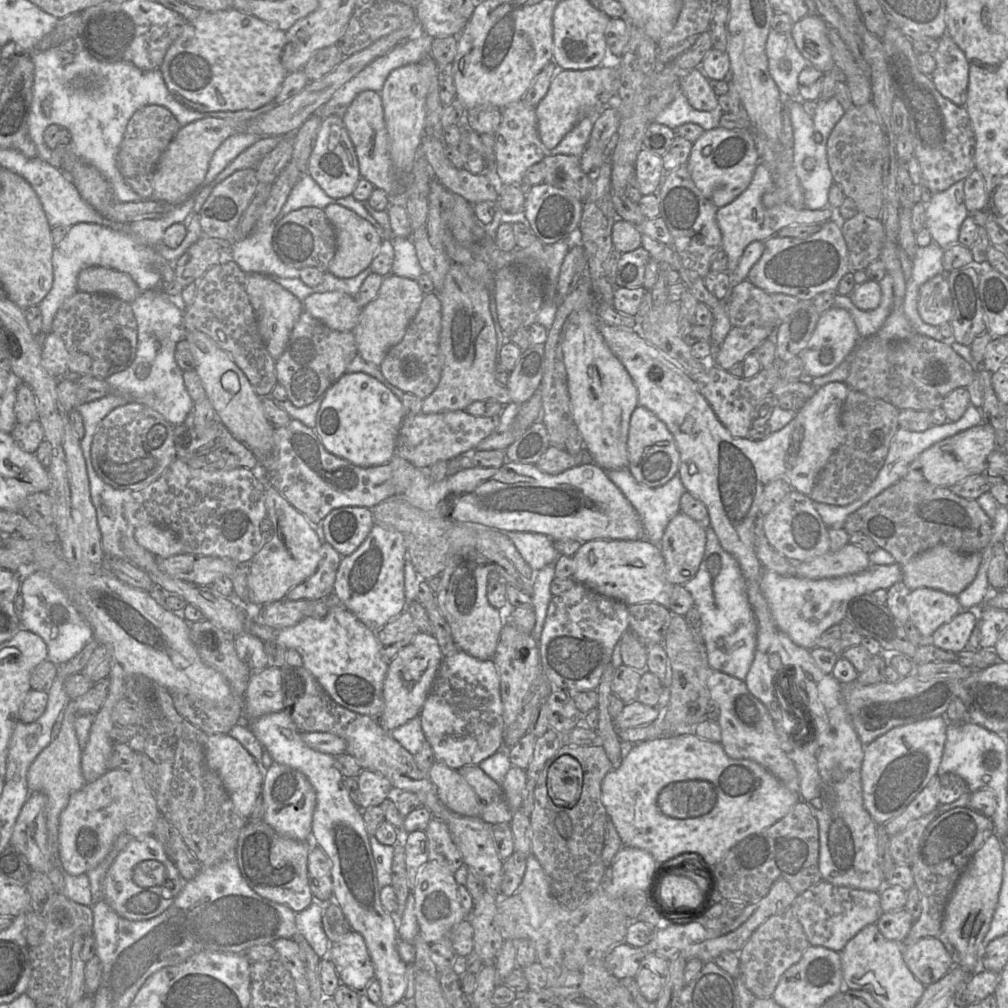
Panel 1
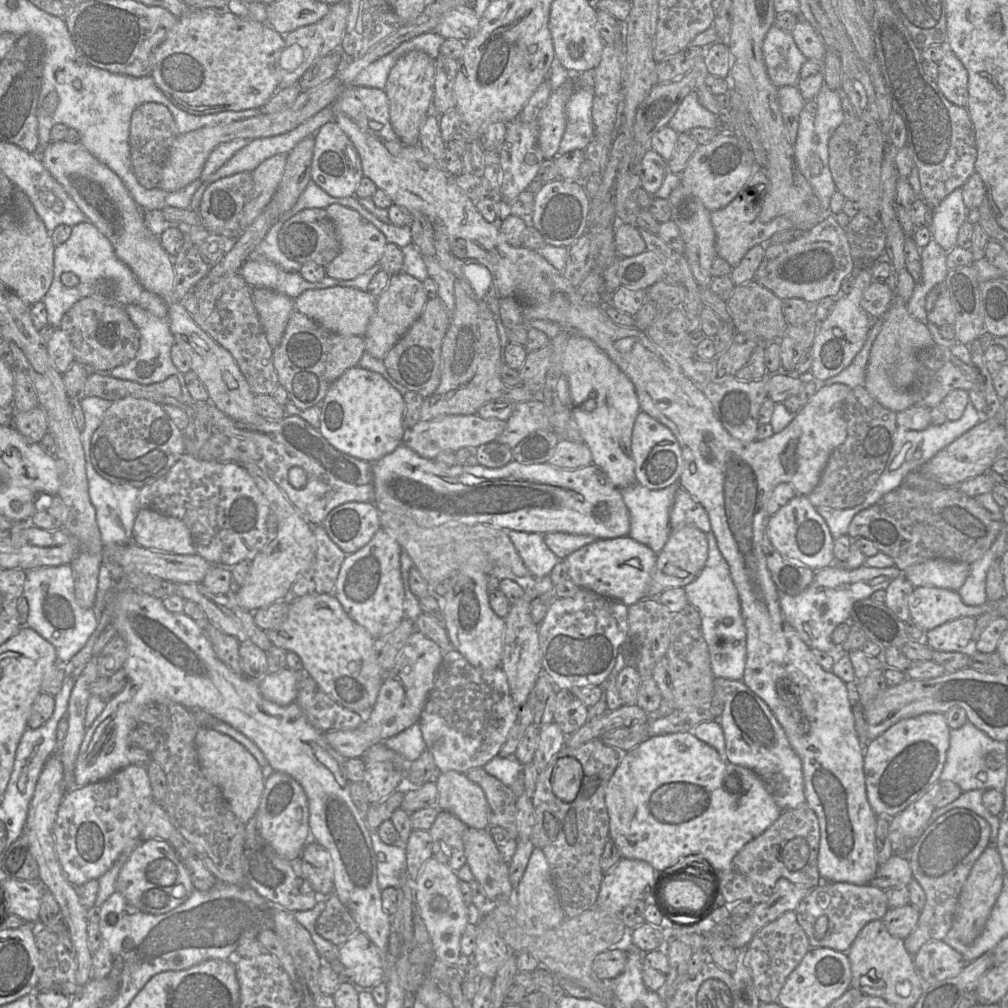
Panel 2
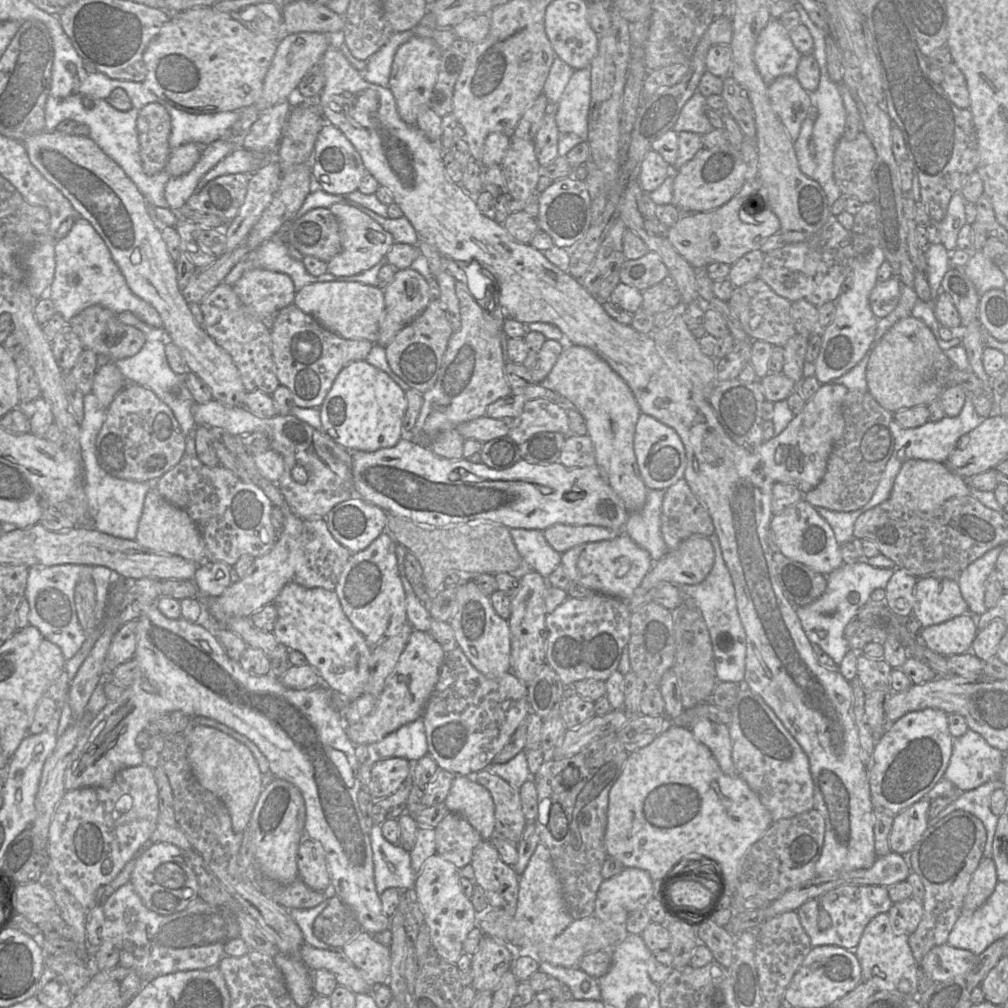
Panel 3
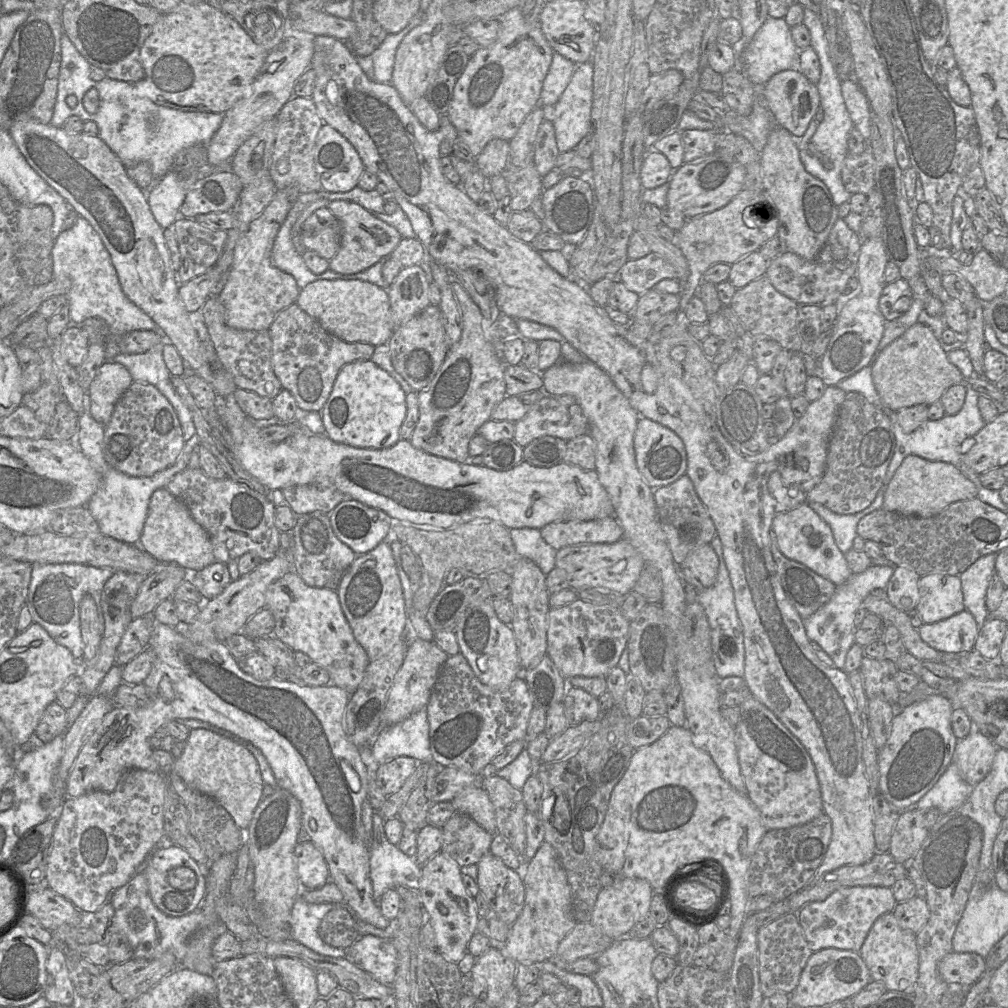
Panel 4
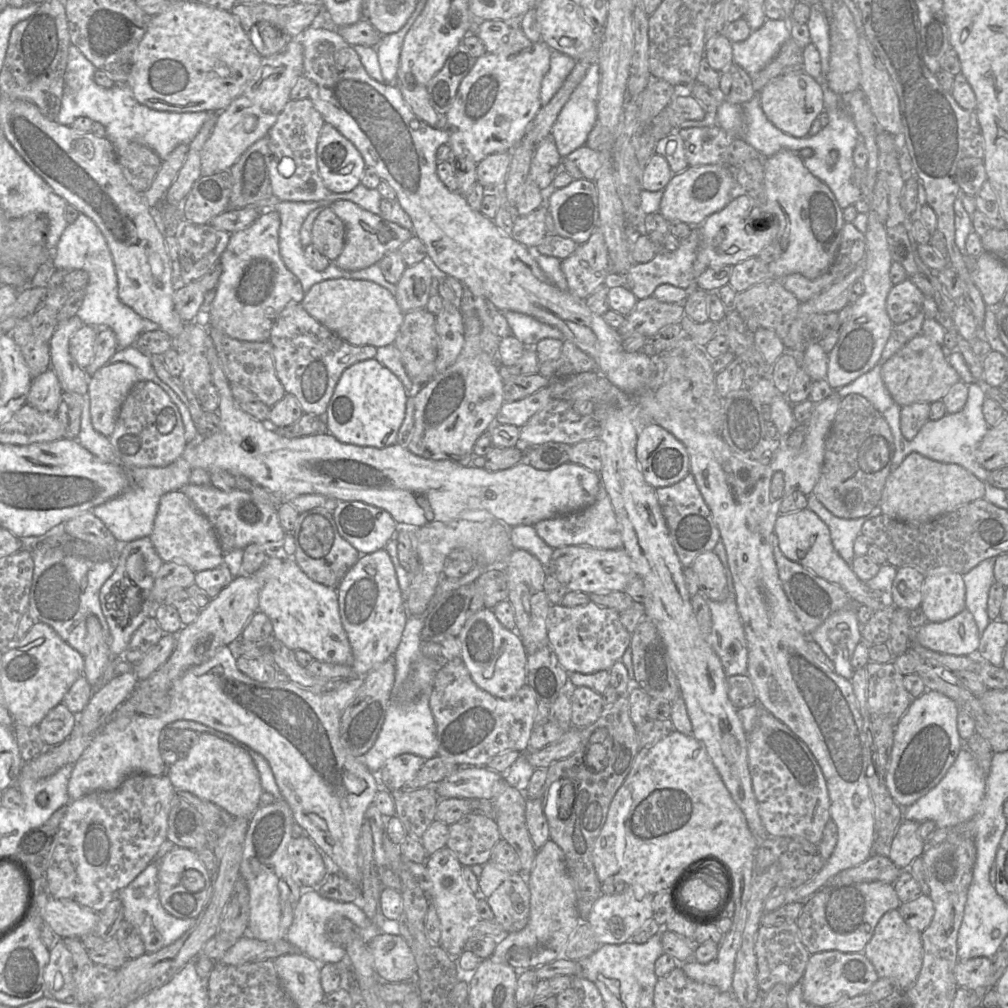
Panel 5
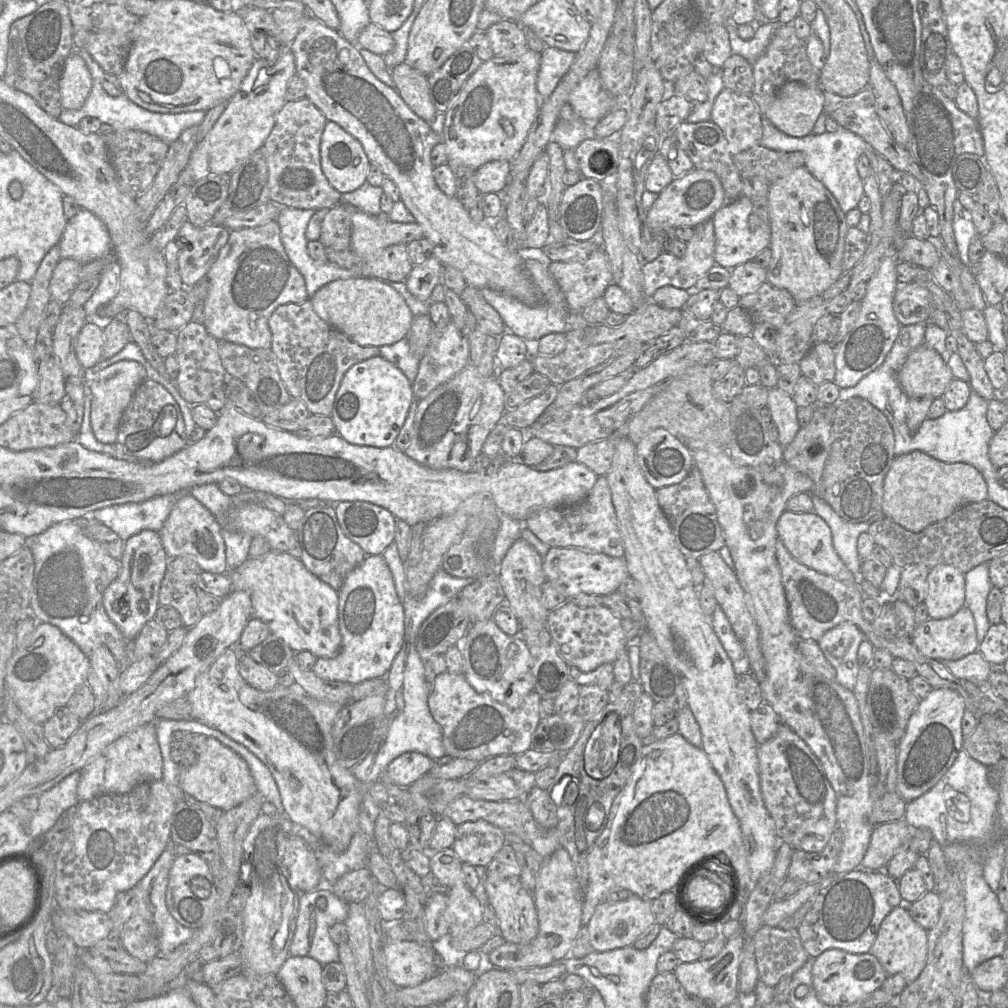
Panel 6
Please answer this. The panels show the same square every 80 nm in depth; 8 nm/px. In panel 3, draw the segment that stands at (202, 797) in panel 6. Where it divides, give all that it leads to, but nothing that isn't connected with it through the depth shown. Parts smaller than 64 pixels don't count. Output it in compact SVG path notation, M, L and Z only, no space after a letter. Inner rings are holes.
M195 726L190 734L188 761L202 787L212 792L226 806L235 832L242 833L263 790L262 773L251 751L231 736L211 727Z

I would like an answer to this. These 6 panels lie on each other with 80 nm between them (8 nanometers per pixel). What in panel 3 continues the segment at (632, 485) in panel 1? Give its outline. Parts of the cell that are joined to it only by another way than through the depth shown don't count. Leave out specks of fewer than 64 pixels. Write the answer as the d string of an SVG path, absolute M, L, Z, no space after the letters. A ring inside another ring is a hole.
M648 489L644 506L629 514L622 531L644 548L653 561L659 560L668 551L661 532L664 496L665 490Z

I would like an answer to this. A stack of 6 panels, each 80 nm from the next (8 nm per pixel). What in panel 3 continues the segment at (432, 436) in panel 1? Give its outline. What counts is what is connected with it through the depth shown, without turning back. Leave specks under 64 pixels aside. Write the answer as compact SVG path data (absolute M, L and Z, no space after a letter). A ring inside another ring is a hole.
M482 416L457 426L457 431L465 439L474 439L481 443L508 436L512 427L512 418L493 419Z

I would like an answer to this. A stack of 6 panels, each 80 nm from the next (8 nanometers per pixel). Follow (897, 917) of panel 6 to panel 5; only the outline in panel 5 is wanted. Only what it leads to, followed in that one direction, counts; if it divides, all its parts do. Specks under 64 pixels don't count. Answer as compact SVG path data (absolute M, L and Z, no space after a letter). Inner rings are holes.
M893 909L881 917L863 954L871 962L879 978L890 980L897 991L906 991L915 983L922 967L921 932L911 928L898 909Z

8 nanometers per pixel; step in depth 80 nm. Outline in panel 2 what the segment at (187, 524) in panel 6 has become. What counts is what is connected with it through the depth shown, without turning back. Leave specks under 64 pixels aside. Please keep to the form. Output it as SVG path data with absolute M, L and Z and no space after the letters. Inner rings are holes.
M140 509L132 529L133 542L141 547L179 555L196 554L185 523L152 509Z

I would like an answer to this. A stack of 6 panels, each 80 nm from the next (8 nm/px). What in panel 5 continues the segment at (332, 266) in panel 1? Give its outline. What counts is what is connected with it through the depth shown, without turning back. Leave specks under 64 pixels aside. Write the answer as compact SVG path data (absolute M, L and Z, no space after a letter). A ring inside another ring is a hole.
M337 200L329 208L345 226L345 243L335 265L345 271L356 271L378 263L390 251L398 250L414 233L402 226L373 214L348 200Z

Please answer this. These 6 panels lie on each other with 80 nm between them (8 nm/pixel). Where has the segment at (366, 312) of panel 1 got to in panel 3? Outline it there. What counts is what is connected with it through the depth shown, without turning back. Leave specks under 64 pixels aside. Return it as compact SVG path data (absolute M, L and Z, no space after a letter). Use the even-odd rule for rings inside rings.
M411 268L396 270L391 283L384 288L384 302L384 313L375 344L386 347L401 329L426 309L430 302L429 284L420 273Z

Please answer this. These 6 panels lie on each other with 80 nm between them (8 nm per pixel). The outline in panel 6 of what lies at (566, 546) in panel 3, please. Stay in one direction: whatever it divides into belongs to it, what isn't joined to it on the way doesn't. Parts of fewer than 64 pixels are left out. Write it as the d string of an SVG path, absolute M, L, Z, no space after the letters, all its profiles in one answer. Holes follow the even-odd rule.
M599 476L589 495L581 503L540 510L524 520L523 525L550 547L576 548L585 553L603 553L623 558L624 544L605 476Z

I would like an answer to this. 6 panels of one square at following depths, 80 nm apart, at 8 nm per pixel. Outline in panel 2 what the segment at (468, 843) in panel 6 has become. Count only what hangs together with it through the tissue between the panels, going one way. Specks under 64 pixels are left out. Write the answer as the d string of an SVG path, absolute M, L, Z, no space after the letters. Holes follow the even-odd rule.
M440 811L428 831L432 838L432 857L458 871L466 864L463 836L468 826L453 814Z

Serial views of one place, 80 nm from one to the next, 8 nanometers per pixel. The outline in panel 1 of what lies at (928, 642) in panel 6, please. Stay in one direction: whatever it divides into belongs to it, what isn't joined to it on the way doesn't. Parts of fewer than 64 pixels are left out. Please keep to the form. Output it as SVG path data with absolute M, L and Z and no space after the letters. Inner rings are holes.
M962 610L949 622L941 625L929 641L936 647L958 653L967 647L970 635L978 621L976 611Z

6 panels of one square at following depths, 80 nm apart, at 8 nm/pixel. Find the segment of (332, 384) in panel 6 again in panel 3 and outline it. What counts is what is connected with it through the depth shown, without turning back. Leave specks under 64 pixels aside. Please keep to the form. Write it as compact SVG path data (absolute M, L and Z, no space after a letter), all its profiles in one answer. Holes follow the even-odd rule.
M293 303L280 310L271 320L271 349L275 372L281 384L288 388L294 405L300 408L320 408L340 371L348 364L366 360L373 343L365 339L345 339L321 326L312 316Z

